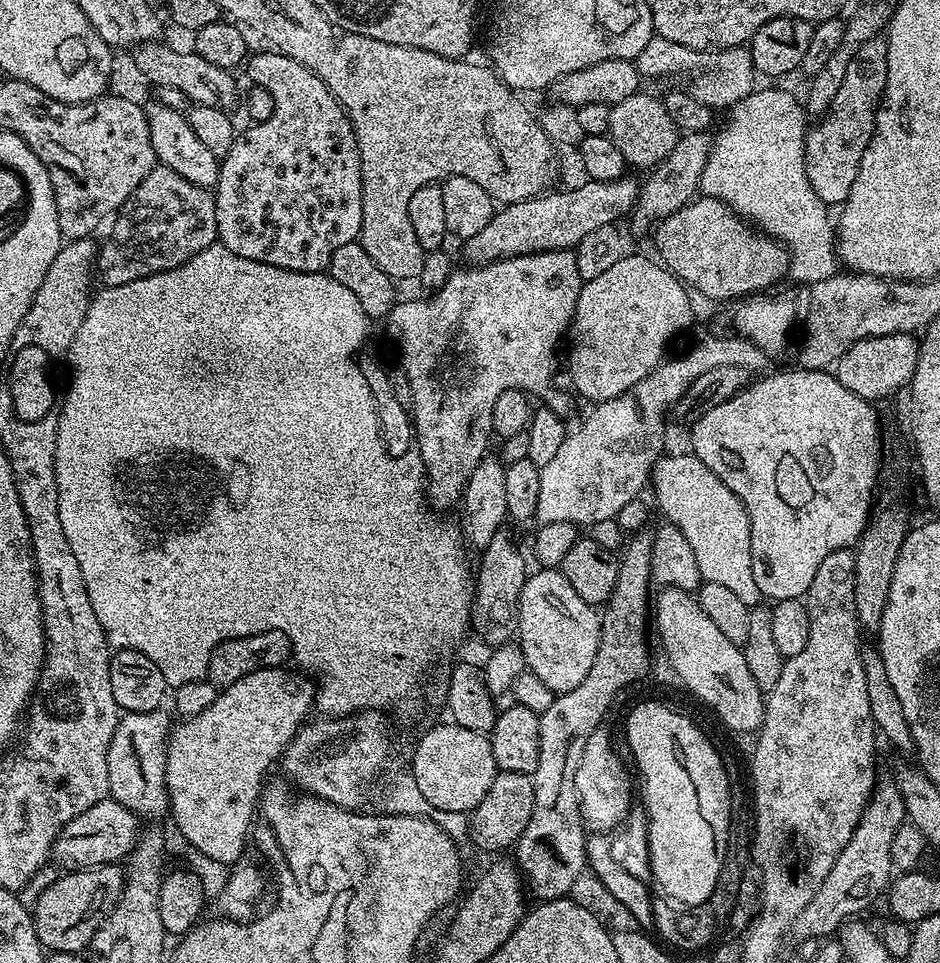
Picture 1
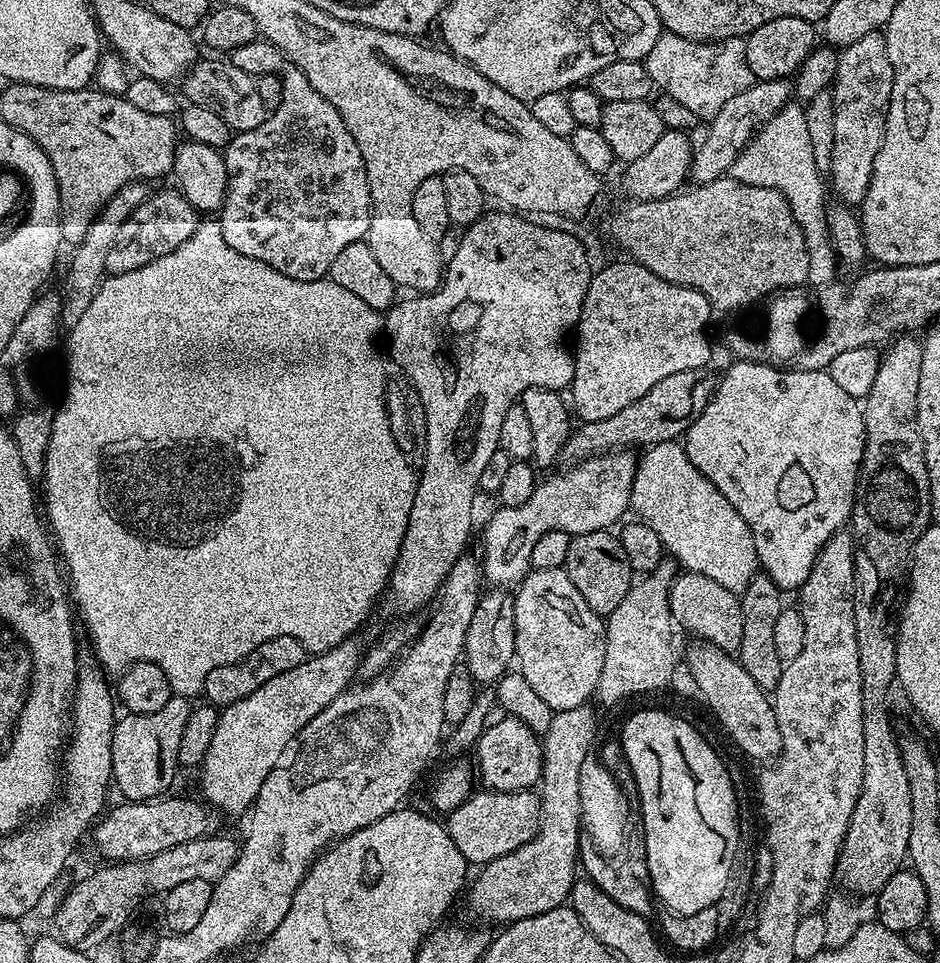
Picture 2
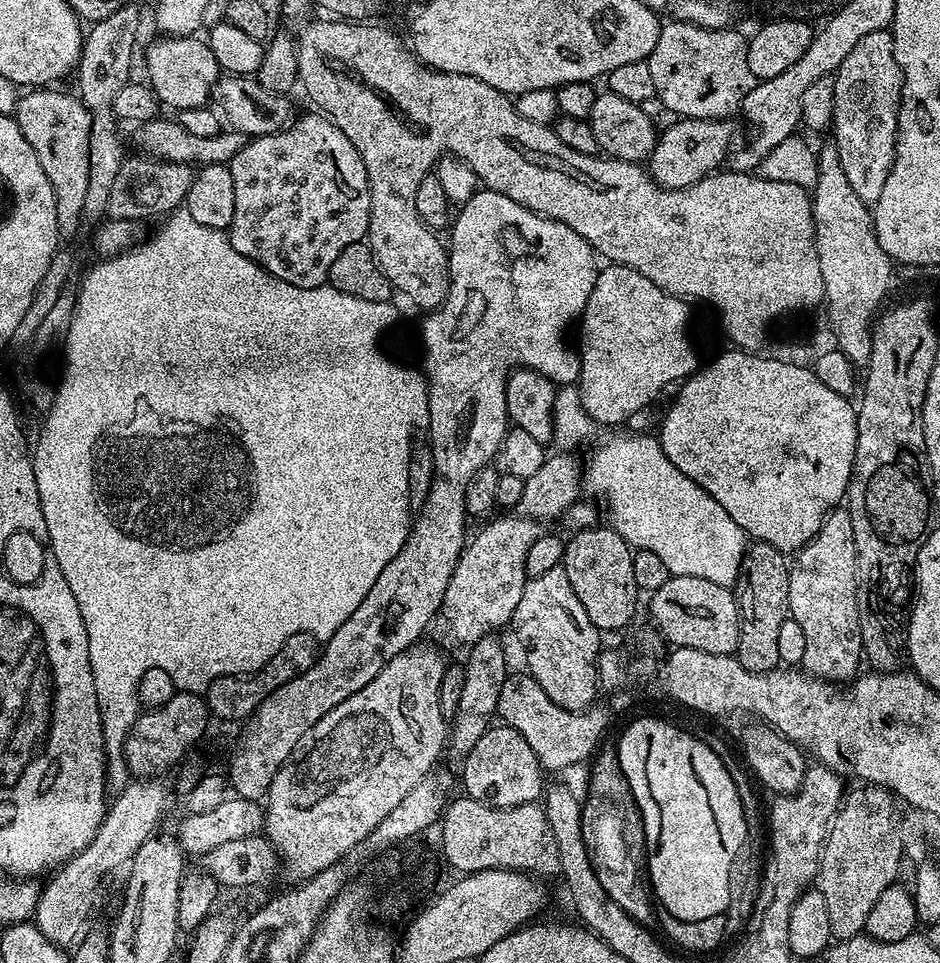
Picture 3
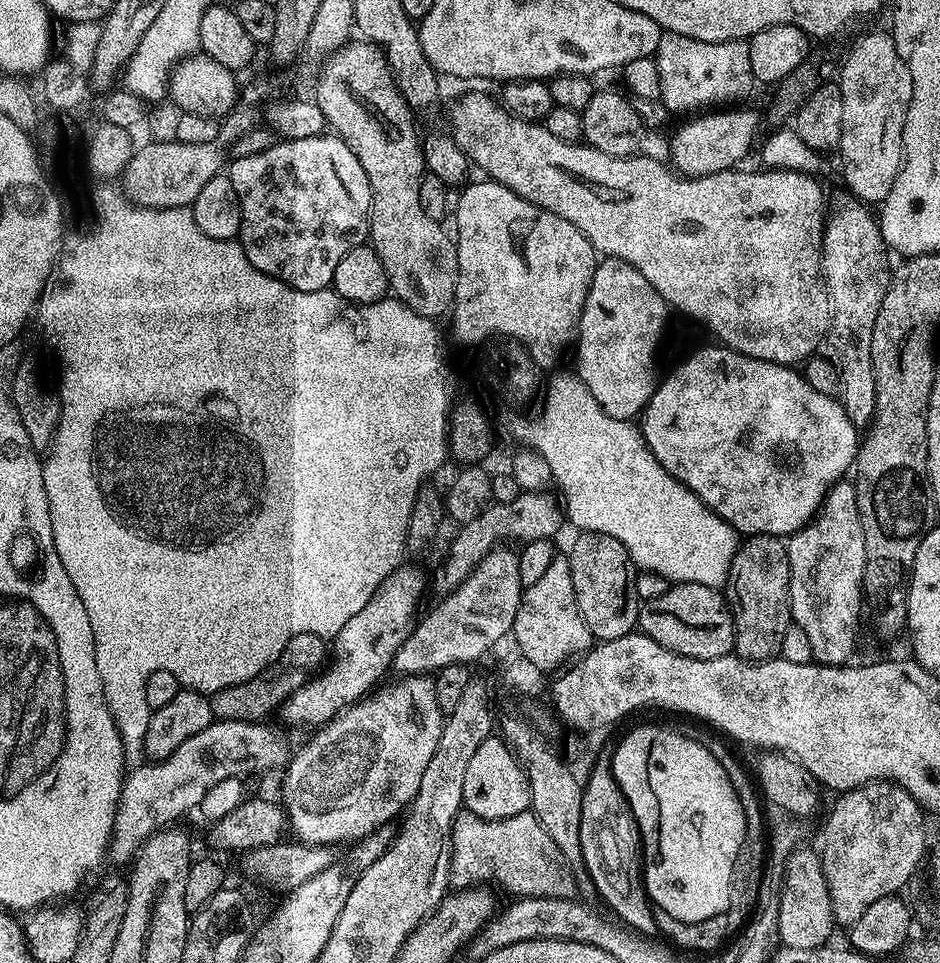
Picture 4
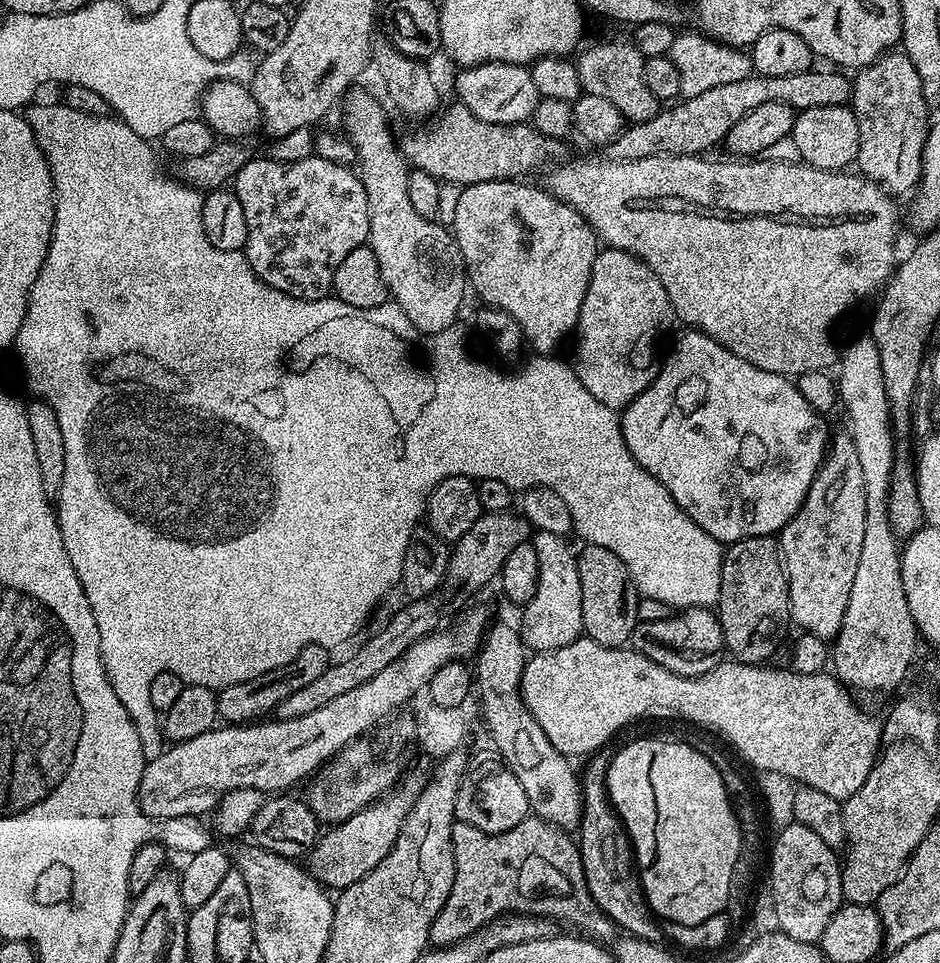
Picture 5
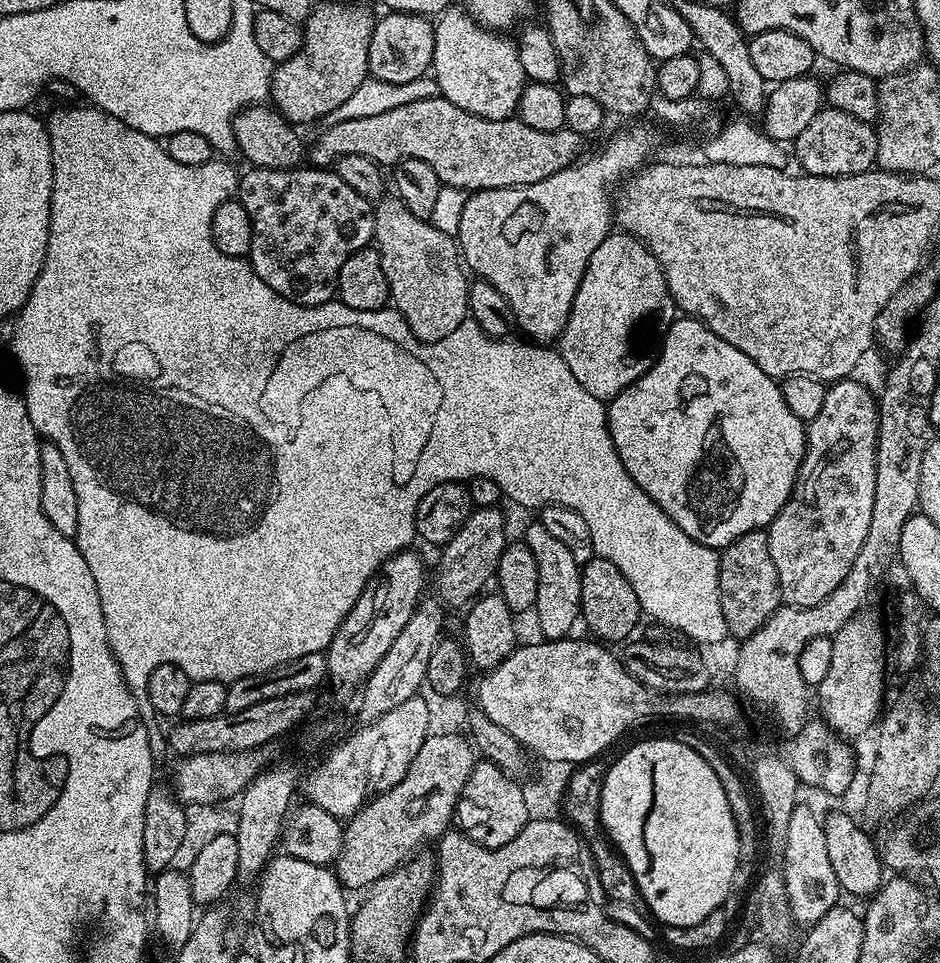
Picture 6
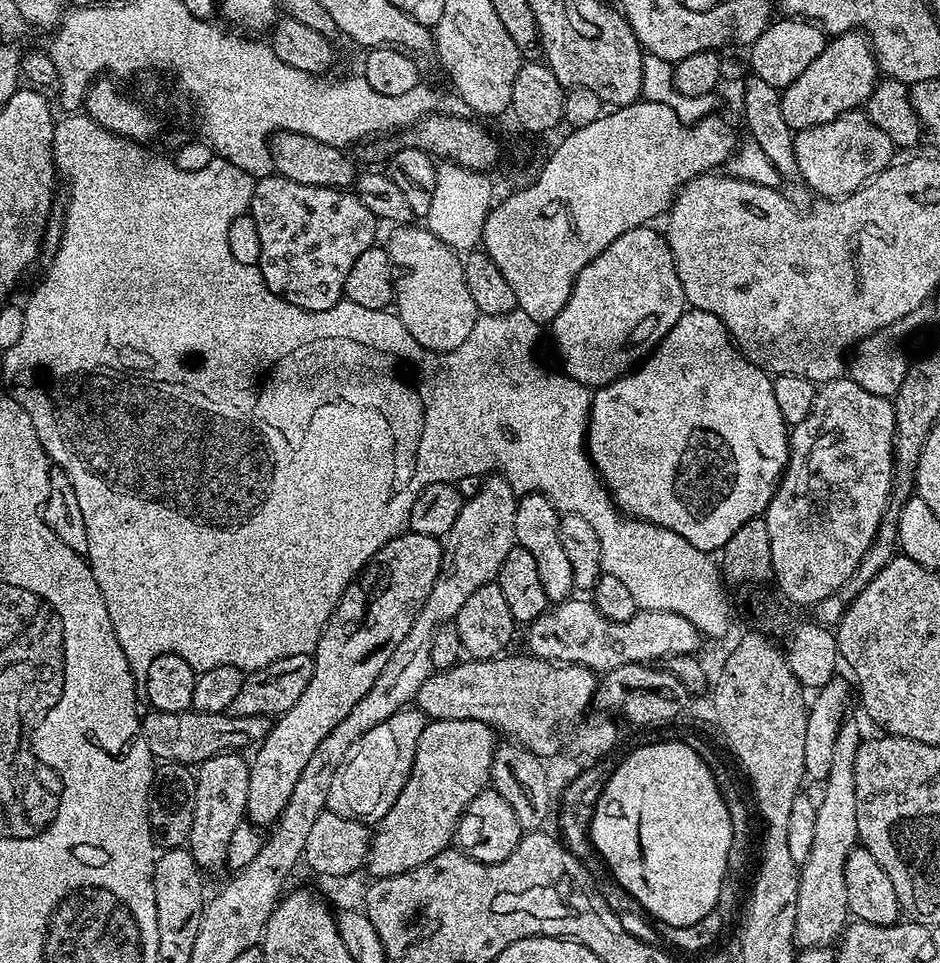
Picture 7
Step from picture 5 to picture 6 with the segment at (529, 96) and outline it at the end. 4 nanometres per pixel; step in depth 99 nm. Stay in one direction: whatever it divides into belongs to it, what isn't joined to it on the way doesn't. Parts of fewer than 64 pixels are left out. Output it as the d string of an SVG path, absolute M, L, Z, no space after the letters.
M449 6L439 13L438 19L434 24L436 33L434 34L434 58L430 69L431 75L434 77L436 84L440 88L440 95L446 97L450 102L454 102L454 106L458 106L462 110L466 110L470 114L478 114L478 118L490 118L491 120L511 120L517 115L520 107L520 99L522 98L522 90L526 83L524 71L522 70L522 62L518 59L518 50L515 43L507 35L501 34L490 28L482 28L473 16L469 16L463 7L455 8Z

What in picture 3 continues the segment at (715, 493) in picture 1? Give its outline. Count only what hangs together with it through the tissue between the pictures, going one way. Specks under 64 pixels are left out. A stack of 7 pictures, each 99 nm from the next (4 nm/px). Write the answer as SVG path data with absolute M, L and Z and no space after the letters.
M616 436L608 440L586 464L582 476L583 483L596 496L608 503L611 527L633 549L650 550L662 558L662 566L673 576L686 576L697 582L714 582L717 589L732 588L736 583L744 551L750 540L740 529L738 522L722 510L722 506L698 482L686 478L662 450L659 439L652 436Z

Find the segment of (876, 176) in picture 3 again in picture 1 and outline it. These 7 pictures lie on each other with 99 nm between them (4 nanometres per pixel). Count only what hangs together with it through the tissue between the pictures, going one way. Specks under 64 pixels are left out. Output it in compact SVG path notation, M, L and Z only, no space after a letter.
M883 35L870 38L870 42L862 42L850 66L846 66L846 78L834 102L818 122L813 123L816 125L807 129L804 138L806 178L810 178L814 194L818 194L826 205L843 205L850 194L850 186L854 186L854 178L858 178L862 154L866 154L866 146L876 129L876 111L884 96L887 65L888 41Z

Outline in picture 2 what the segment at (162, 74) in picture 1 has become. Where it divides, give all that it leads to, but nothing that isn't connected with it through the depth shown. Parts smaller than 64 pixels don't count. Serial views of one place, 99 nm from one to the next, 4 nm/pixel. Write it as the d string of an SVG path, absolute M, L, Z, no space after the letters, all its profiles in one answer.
M212 58L216 60L197 59L196 63L188 69L183 77L183 99L190 104L206 106L206 110L214 110L232 127L233 133L254 130L262 126L266 119L266 109L262 98L258 95L256 77L246 74L246 70L238 70L227 59Z

